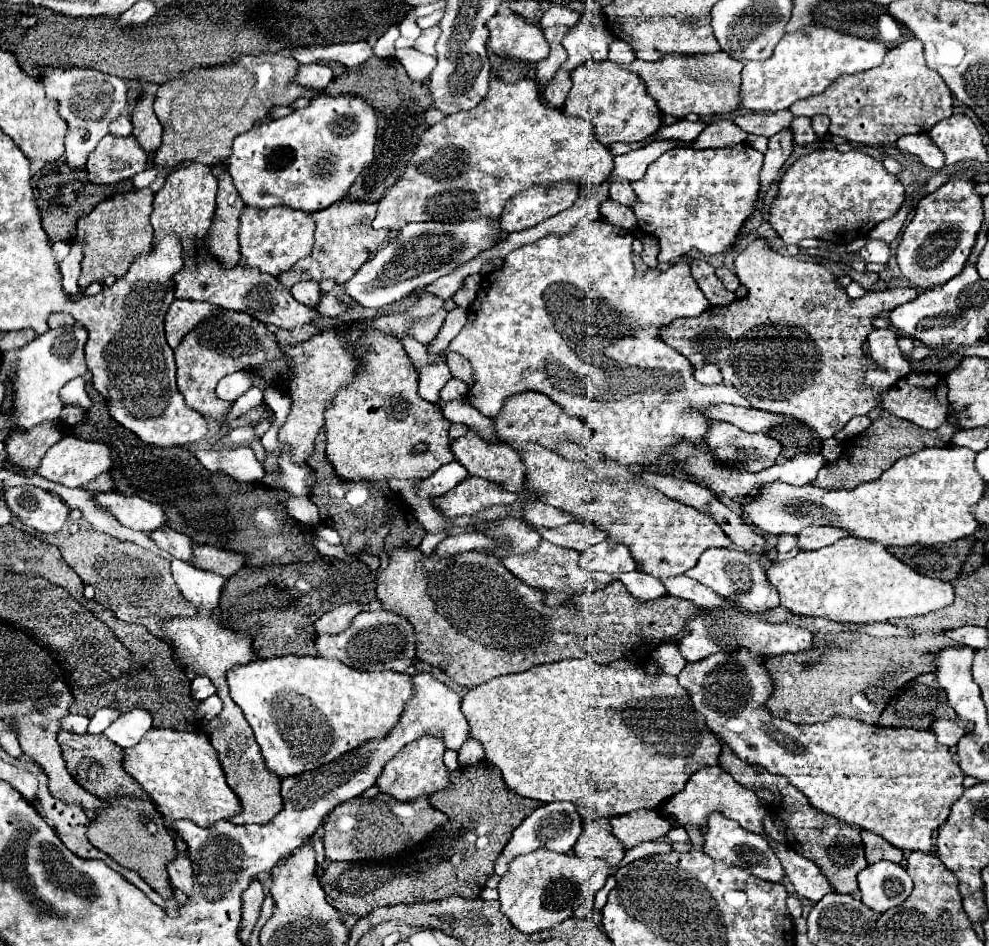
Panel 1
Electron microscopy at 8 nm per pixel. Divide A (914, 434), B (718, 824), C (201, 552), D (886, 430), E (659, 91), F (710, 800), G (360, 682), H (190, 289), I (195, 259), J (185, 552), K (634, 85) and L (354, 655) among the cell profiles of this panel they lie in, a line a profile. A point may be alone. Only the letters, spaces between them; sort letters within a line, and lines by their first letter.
A D
B
C
E
F
G
H I
J
K
L

